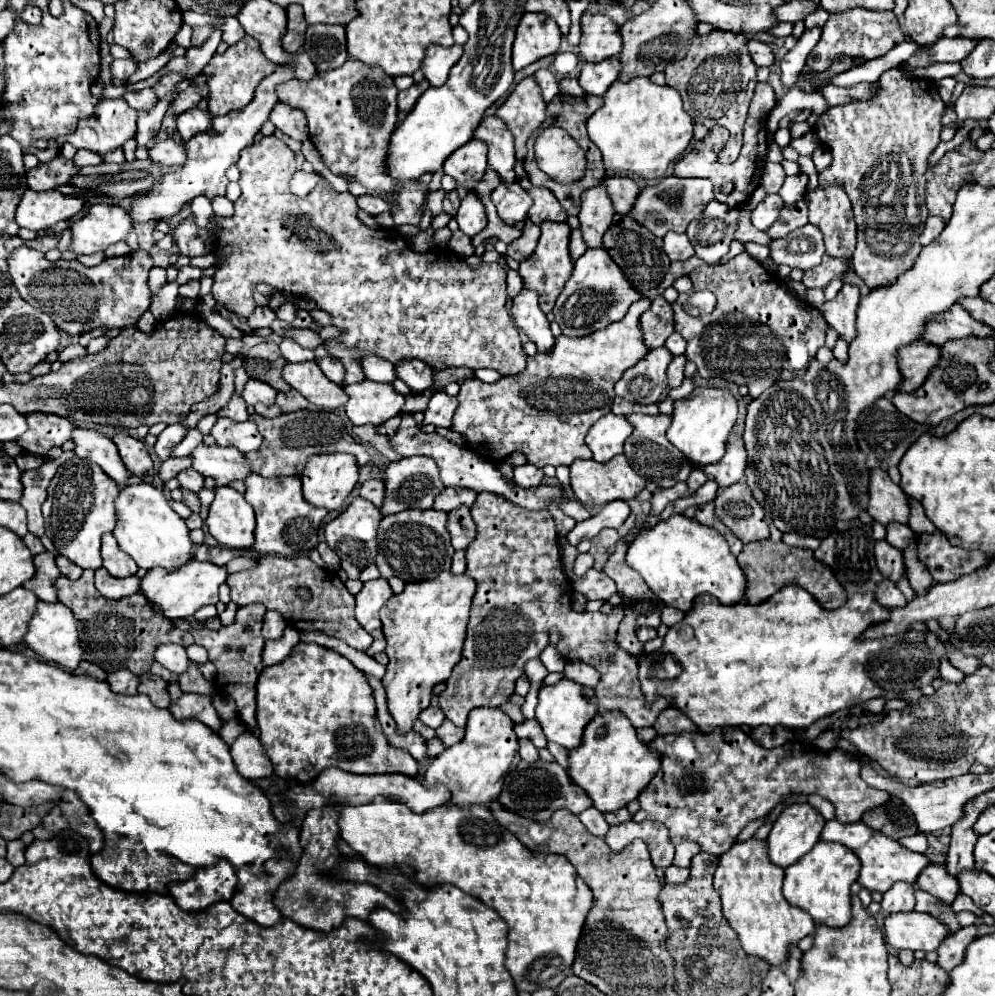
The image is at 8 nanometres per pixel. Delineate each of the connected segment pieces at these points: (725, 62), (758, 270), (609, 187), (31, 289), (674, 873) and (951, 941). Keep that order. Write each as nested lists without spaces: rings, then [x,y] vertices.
[[[712,30],[708,36],[696,36],[694,42],[690,42],[690,50],[682,62],[672,62],[666,66],[666,84],[680,92],[684,110],[694,122],[700,122],[708,128],[728,128],[732,132],[730,136],[736,138],[736,156],[740,150],[748,104],[756,86],[756,66],[748,54],[746,42],[748,38],[744,34]]]
[[[748,252],[738,254],[726,264],[714,264],[714,266],[702,264],[690,272],[690,278],[694,282],[692,290],[712,290],[718,298],[716,310],[700,318],[692,318],[682,310],[682,304],[684,304],[682,298],[672,304],[676,314],[676,332],[680,332],[688,342],[684,356],[696,362],[700,376],[704,378],[720,376],[738,386],[746,384],[750,388],[750,396],[758,398],[764,390],[768,390],[776,382],[790,380],[804,374],[808,362],[816,356],[818,348],[824,346],[828,324],[820,316],[820,310],[816,310],[806,300],[800,300],[790,290],[784,290],[780,282],[774,282],[770,272],[766,272],[764,266],[756,262]]]
[[[606,176],[602,184],[606,186],[606,192],[610,194],[610,200],[612,200],[616,212],[622,216],[628,214],[634,206],[636,194],[640,192],[638,184],[626,176]]]
[[[20,246],[8,258],[8,272],[20,296],[34,308],[50,314],[58,330],[80,336],[96,328],[124,328],[136,324],[150,306],[148,272],[152,258],[146,250],[136,250],[122,258],[108,258],[94,268],[82,266],[78,260],[48,262],[42,252]]]
[[[670,866],[670,868],[666,868],[666,882],[670,882],[670,884],[682,884],[682,882],[686,882],[688,874],[690,874],[688,868]]]
[[[968,926],[968,928],[960,928],[958,932],[950,934],[942,944],[940,948],[936,950],[938,952],[938,960],[936,964],[942,966],[942,970],[950,972],[952,968],[956,968],[960,962],[962,962],[962,956],[968,948],[968,944],[978,936],[976,932],[976,926]]]

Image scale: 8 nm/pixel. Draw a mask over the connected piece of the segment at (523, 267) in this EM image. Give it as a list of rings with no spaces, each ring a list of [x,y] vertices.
[[[544,222],[542,226],[542,236],[538,240],[536,252],[520,262],[520,276],[524,280],[524,286],[528,290],[536,290],[538,292],[538,302],[544,314],[548,314],[554,308],[554,302],[558,298],[558,294],[562,292],[564,284],[568,282],[570,274],[572,274],[572,258],[568,254],[568,242],[570,242],[570,226],[568,224],[558,224],[558,222]]]

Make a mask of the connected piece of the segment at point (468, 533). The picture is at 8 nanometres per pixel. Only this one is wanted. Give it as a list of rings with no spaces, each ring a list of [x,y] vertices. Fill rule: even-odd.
[[[458,506],[448,512],[448,522],[446,528],[452,536],[452,546],[456,550],[464,550],[470,546],[470,542],[476,538],[476,526],[470,516],[468,506]]]

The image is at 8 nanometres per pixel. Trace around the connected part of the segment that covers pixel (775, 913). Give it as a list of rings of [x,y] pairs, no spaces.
[[[766,840],[736,842],[726,854],[718,858],[714,874],[714,888],[722,898],[722,910],[730,926],[736,930],[746,954],[758,956],[772,966],[786,962],[788,946],[814,932],[816,924],[804,910],[790,906],[782,896],[784,870],[766,858]]]

